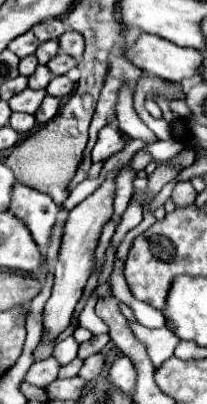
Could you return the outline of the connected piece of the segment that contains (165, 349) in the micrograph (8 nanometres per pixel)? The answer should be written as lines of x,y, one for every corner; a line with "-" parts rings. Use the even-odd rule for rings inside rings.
129,323
129,327
131,327
133,335
147,347
149,357
155,365
161,365
172,357
173,350
179,343
179,339
173,333
169,333
169,337
167,337
167,333
163,333
163,331
167,331
165,327
163,329
147,329
139,323

